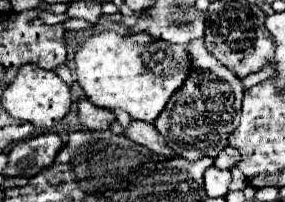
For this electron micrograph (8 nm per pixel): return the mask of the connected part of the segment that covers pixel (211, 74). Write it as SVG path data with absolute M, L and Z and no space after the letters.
M201 38L185 44L189 56L189 76L183 86L169 98L165 110L157 116L155 128L163 134L167 144L185 160L203 156L215 158L227 144L227 136L237 128L241 116L243 84L231 70L227 70L215 56L205 50Z

